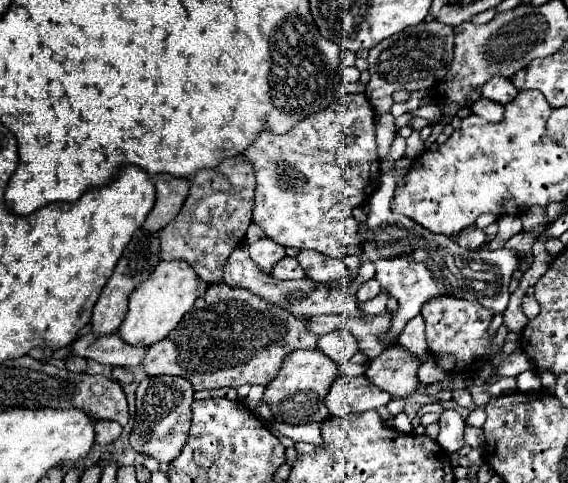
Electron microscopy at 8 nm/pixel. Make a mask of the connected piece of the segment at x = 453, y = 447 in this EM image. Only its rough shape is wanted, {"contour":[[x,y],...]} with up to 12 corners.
{"contour":[[445,410],[437,442],[447,452],[465,444],[465,420],[457,410]]}

